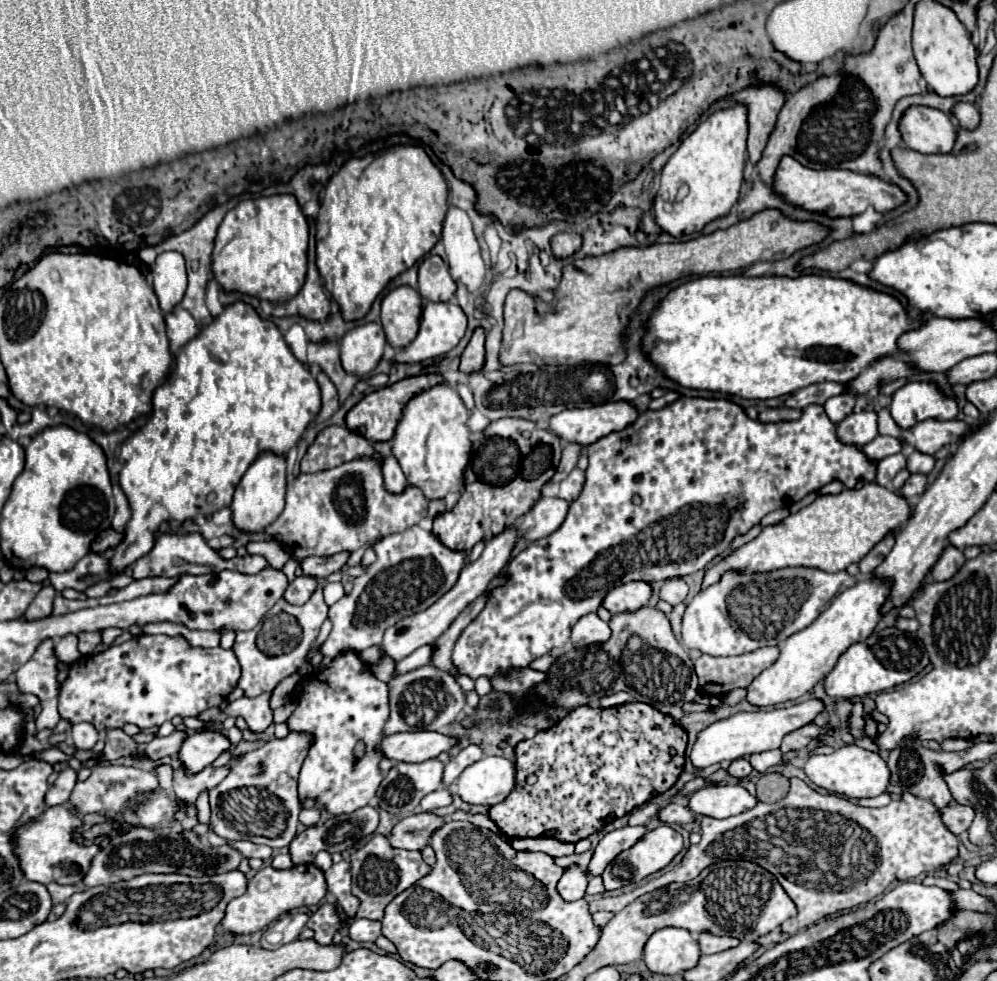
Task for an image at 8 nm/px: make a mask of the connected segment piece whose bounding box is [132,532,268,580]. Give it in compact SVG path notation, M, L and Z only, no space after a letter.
M160 534L154 540L154 548L142 556L134 566L132 566L132 576L138 578L148 578L148 576L182 576L182 574L210 574L210 572L220 572L220 570L236 570L242 574L258 574L262 568L266 568L266 558L262 556L242 556L242 558L232 558L224 560L220 554L216 554L202 534Z

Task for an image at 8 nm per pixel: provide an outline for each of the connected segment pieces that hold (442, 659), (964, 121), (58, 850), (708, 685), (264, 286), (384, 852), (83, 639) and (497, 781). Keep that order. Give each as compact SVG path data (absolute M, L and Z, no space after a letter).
M506 572L498 574L498 576L488 584L486 592L484 592L482 596L478 596L472 604L468 604L466 610L460 612L458 618L450 624L450 628L448 628L442 636L438 636L438 640L432 642L432 660L430 660L430 664L436 666L436 668L442 670L442 672L450 672L450 674L458 680L458 684L460 684L460 688L462 688L464 692L474 690L474 680L468 678L468 676L462 676L462 674L454 668L454 664L452 664L452 648L454 648L454 642L458 640L458 636L462 634L462 630L482 612L482 608L486 606L486 600L490 598L492 590L498 588L498 586L502 586L506 580L508 580L508 574L506 574Z
M958 102L952 110L952 114L958 118L960 126L966 130L972 130L978 126L980 122L980 112L976 108L976 104L968 104L968 102Z
M54 806L46 808L38 818L28 820L22 828L14 830L14 836L10 836L14 844L14 854L18 856L18 864L22 864L22 874L40 884L80 884L82 876L88 872L90 860L100 852L98 846L86 844L80 846L72 840L74 826L78 826L82 820L68 810L66 806Z
M766 646L748 654L728 658L714 658L702 654L694 662L700 690L710 696L722 696L732 692L734 688L748 688L760 672L764 672L776 662L778 652L778 646Z
M292 194L242 200L232 208L216 236L212 252L214 278L226 292L242 292L268 302L286 302L296 296L306 278L308 222Z
M374 834L350 856L350 872L352 872L352 894L360 898L360 910L354 918L370 918L382 920L384 908L406 888L416 884L422 876L430 872L430 866L422 860L418 850L400 850L390 848L388 836Z
M82 632L82 634L78 634L78 638L80 638L80 644L78 644L78 650L80 650L80 654L82 656L88 656L88 654L92 654L92 650L100 644L100 632Z
M484 756L464 768L456 780L456 794L468 804L494 806L502 802L514 788L516 768L500 756Z

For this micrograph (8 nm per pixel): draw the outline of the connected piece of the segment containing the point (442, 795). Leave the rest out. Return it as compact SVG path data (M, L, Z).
M440 786L438 790L434 790L434 792L430 792L430 794L426 794L426 796L422 798L420 808L422 808L424 812L430 812L430 810L434 810L434 808L442 808L442 806L448 806L448 804L452 804L452 794L448 792L448 788Z

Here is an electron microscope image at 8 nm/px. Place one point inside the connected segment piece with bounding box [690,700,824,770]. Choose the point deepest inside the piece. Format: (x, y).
(744, 733)

